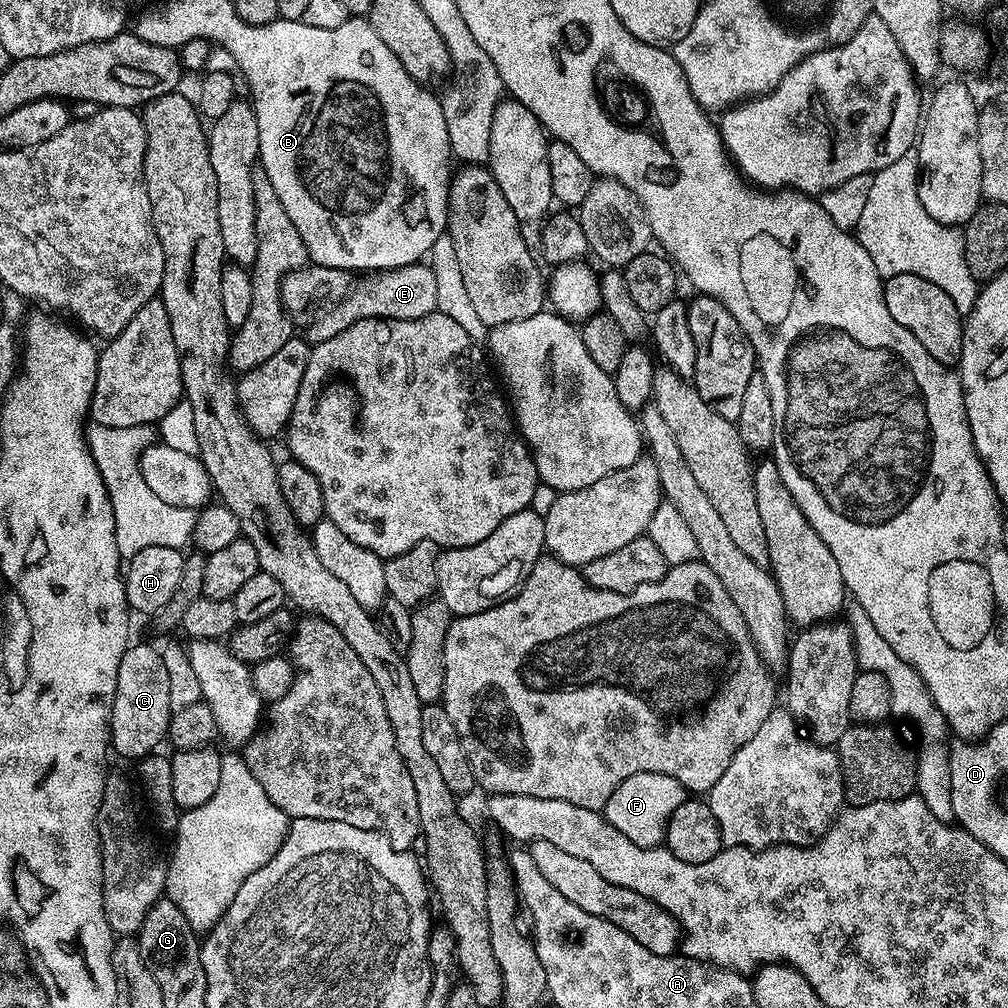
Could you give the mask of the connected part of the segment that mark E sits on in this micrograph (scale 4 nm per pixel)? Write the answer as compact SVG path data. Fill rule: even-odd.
M417 262L401 268L389 268L368 274L355 285L348 296L338 304L340 312L333 316L324 316L308 328L306 339L309 345L321 344L326 338L334 338L357 320L413 320L436 311L438 289L434 283L434 274L427 263Z

